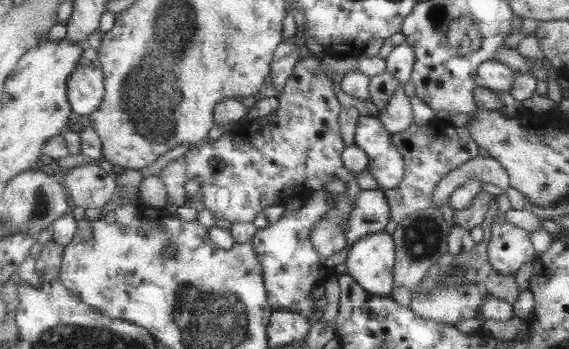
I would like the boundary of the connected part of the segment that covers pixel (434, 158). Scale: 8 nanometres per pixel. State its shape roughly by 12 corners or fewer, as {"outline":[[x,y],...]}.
{"outline":[[447,120],[395,133],[406,161],[385,190],[368,168],[364,190],[384,191],[397,225],[433,207],[451,171],[481,153],[469,127]]}

